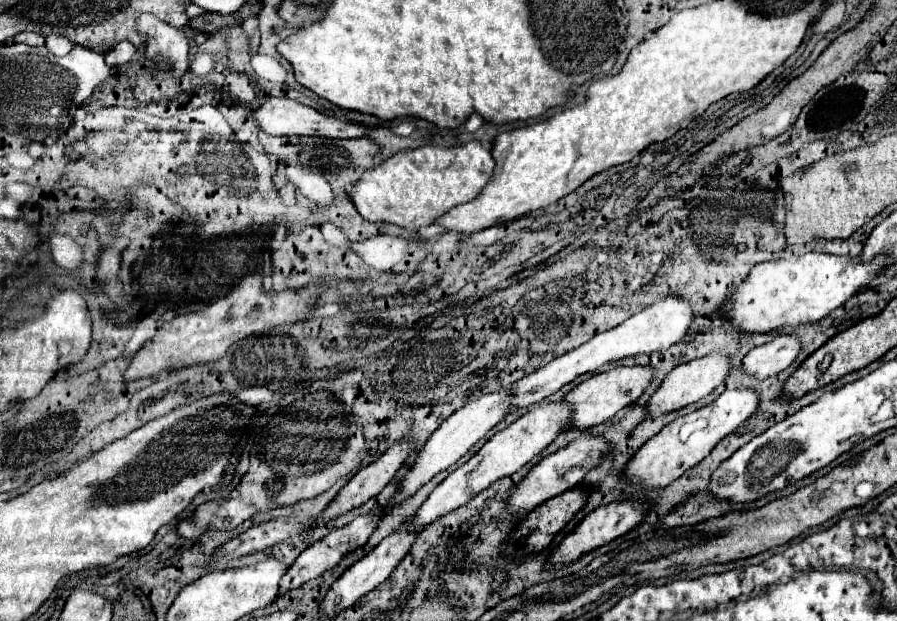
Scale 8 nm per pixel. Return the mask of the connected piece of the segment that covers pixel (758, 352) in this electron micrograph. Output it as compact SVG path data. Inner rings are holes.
M779 335L771 343L751 349L743 361L741 371L753 377L755 381L763 381L787 369L801 351L801 343L793 335Z

